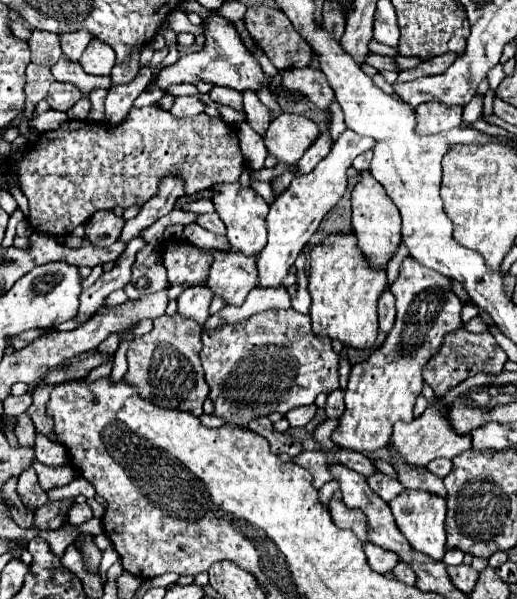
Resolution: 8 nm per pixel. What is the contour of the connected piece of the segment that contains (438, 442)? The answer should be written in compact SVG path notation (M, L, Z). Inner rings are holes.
M431 403L425 413L417 419L413 419L411 423L405 421L397 421L393 427L393 435L391 435L391 445L393 449L403 455L403 459L411 465L419 465L425 467L429 461L445 457L445 459L453 459L459 453L471 449L471 439L469 435L457 435L445 415L445 403Z

